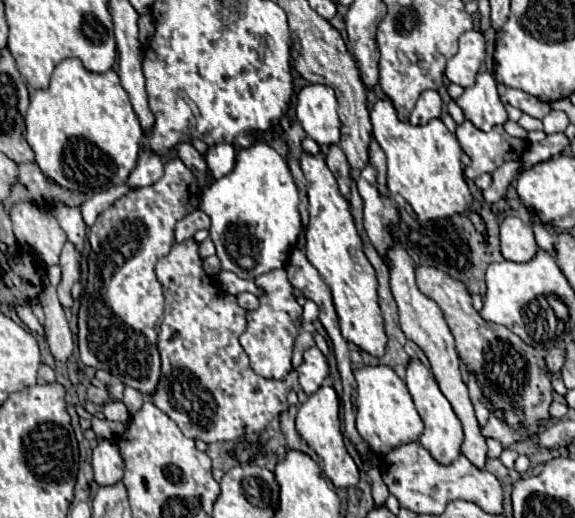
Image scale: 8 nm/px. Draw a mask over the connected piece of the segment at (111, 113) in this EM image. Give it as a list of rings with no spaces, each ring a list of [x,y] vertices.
[[[68,58],[56,66],[50,80],[50,88],[38,90],[30,98],[30,108],[26,114],[26,140],[36,154],[36,164],[40,166],[40,170],[56,184],[68,190],[96,194],[120,182],[126,182],[126,178],[138,162],[140,138],[140,120],[128,100],[128,94],[120,86],[120,78],[114,70],[94,74],[88,72],[78,58]]]

